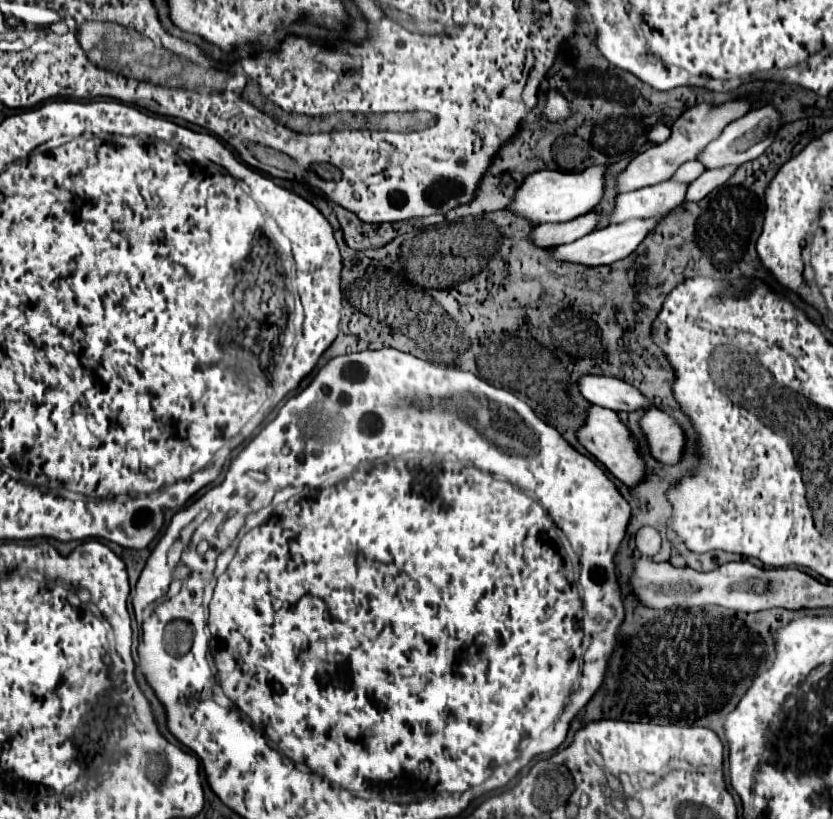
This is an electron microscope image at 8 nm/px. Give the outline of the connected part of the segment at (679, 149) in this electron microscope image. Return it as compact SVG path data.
M735 100L735 102L727 102L723 106L711 106L711 104L697 104L695 108L687 110L675 124L673 124L673 130L671 130L671 138L659 146L653 146L649 150L645 150L643 154L635 156L627 168L619 174L613 176L613 188L617 190L617 194L623 194L623 192L633 192L633 190L639 190L639 188L645 188L645 186L653 186L653 184L659 184L659 182L665 182L671 178L671 174L687 160L695 160L697 154L703 150L703 146L707 146L711 142L711 138L715 138L717 134L721 134L721 130L745 116L747 112L751 110L749 102L747 100Z

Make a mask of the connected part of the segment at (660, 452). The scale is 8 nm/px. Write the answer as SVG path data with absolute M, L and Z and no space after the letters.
M657 408L645 410L639 426L647 438L651 456L663 464L675 464L685 446L685 436L681 426Z

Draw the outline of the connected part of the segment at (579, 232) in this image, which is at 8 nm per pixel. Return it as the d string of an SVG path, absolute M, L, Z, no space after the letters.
M589 212L589 214L573 218L569 222L541 224L541 226L531 230L529 242L539 246L539 248L551 248L551 246L559 246L559 244L569 244L569 242L589 234L591 230L595 230L599 220L601 220L601 214Z

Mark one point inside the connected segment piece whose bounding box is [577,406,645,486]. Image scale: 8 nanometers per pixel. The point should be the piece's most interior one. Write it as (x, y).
(603, 435)

